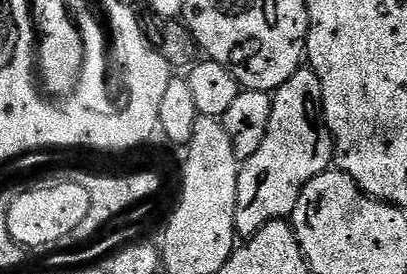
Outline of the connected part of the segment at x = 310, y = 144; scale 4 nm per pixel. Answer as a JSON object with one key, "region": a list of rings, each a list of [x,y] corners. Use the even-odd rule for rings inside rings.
{"region":[[[302,67],[279,88],[272,90],[271,123],[263,135],[263,147],[240,166],[237,175],[237,237],[248,239],[272,221],[292,218],[303,187],[315,175],[330,172],[335,161],[333,134],[325,124],[325,108],[319,75]]]}

